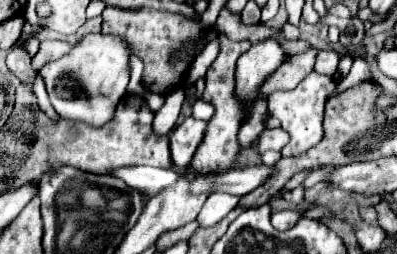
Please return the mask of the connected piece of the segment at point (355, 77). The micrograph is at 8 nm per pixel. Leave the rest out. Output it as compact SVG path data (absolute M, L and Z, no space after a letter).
M359 56L354 60L348 75L346 78L344 78L344 80L342 80L342 82L338 84L336 90L330 96L330 98L346 91L352 86L358 85L368 80L372 80L369 66L362 56Z

